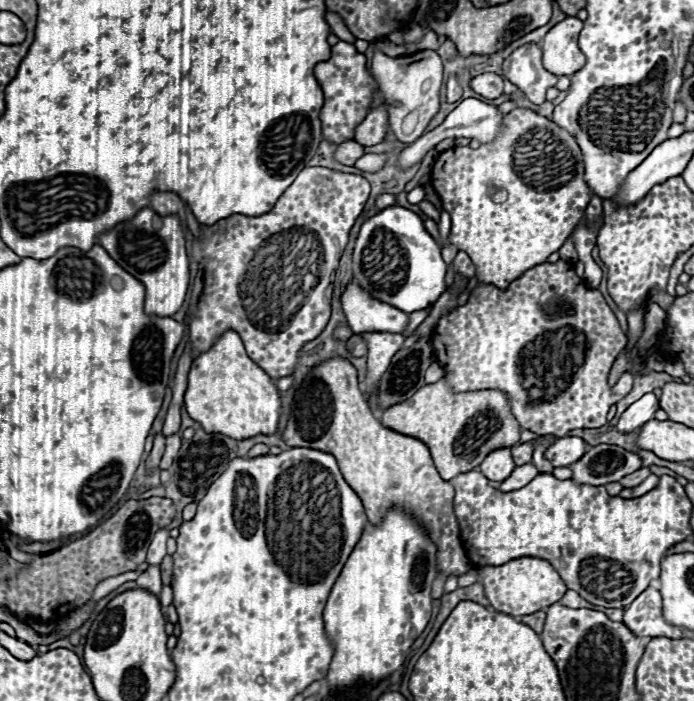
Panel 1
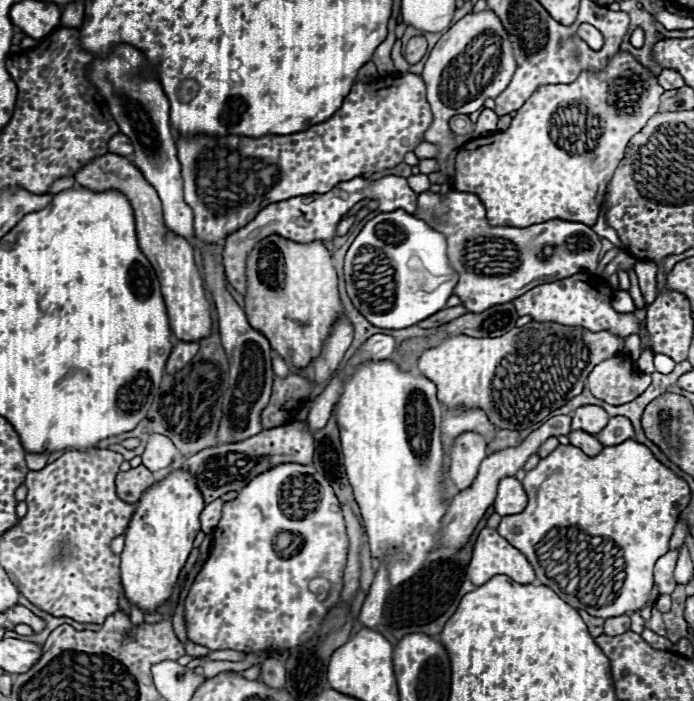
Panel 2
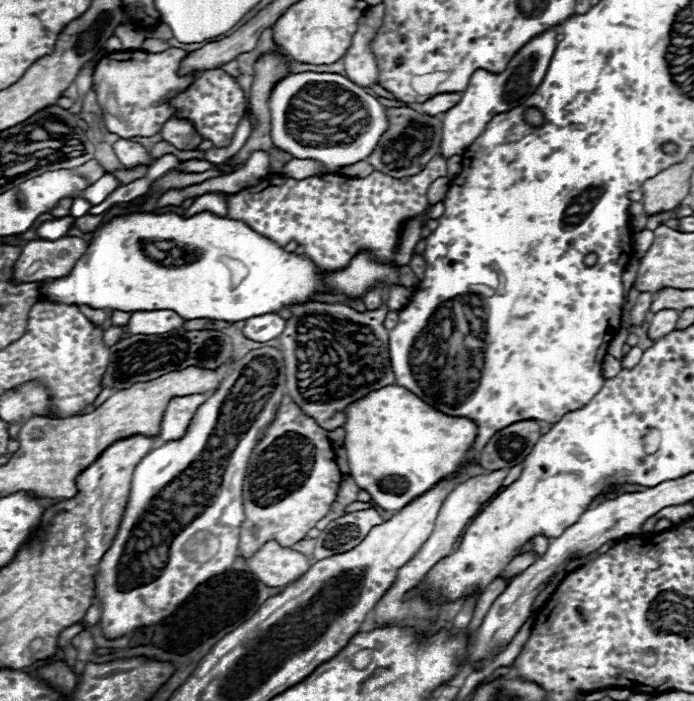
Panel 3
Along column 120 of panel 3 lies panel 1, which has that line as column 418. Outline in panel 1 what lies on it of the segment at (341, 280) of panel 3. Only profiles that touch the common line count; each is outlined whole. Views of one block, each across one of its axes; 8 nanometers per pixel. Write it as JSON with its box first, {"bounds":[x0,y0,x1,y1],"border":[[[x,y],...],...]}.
{"bounds":[352,206,446,314],"border":[[[402,206],[384,208],[362,224],[354,246],[352,272],[362,290],[406,314],[432,306],[446,290],[446,262],[440,256],[440,246],[426,232],[422,218]]]}

